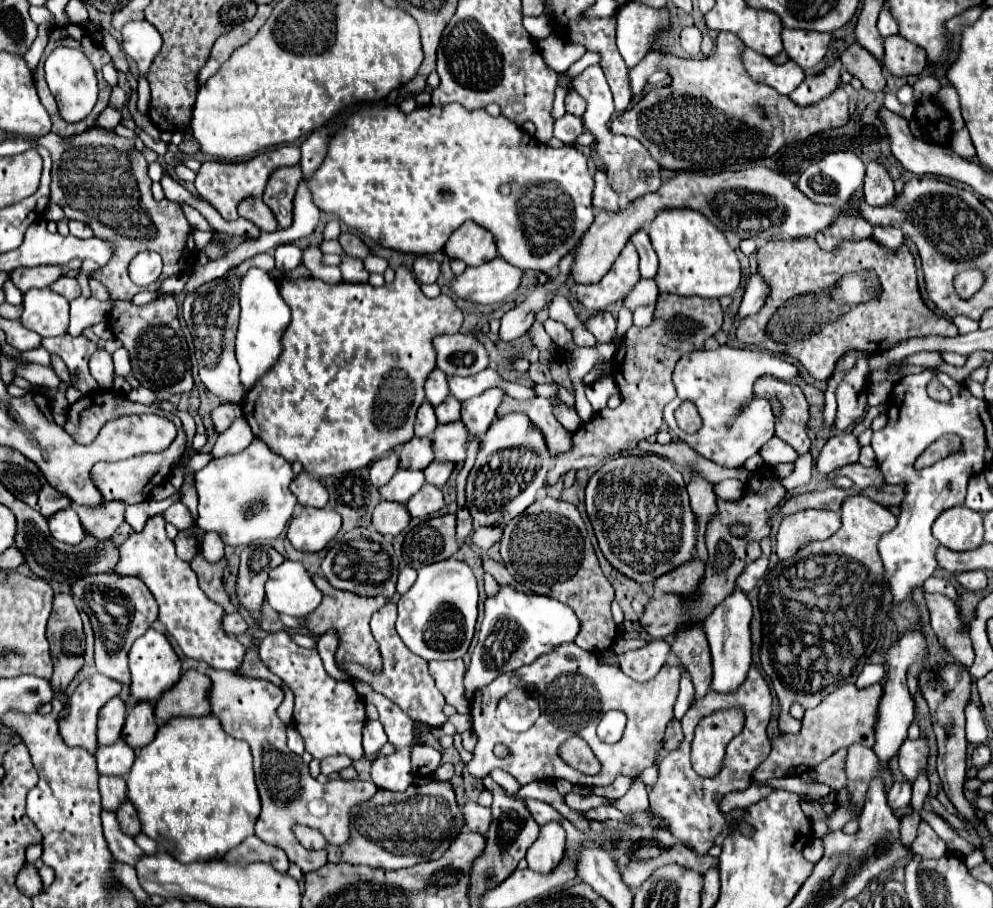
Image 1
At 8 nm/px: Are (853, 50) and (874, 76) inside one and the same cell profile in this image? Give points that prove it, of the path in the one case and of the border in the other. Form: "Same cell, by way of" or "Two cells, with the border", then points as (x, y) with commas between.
Same cell, by way of (862, 64)

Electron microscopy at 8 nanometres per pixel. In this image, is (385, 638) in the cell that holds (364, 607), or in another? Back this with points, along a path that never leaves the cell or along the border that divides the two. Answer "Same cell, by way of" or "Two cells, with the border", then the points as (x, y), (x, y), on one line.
Two cells, with the border (381, 666), (382, 658), (380, 657), (378, 644), (370, 631), (369, 622), (372, 615), (386, 605), (389, 600)

